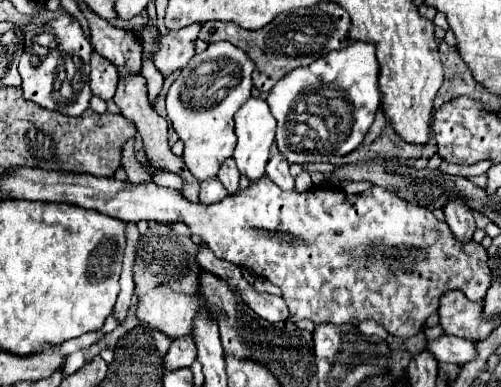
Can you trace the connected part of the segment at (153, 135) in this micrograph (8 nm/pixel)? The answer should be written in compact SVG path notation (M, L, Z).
M140 74L136 76L126 76L126 78L120 78L120 84L118 84L118 90L114 94L114 102L116 106L120 108L120 114L124 118L128 118L130 122L134 122L138 134L142 136L142 142L144 142L144 152L146 152L146 158L148 158L148 164L150 166L156 166L156 170L166 170L166 172L174 172L178 176L182 176L184 180L184 186L182 186L182 194L184 198L190 198L190 202L198 202L198 192L200 192L200 184L194 182L192 174L186 170L182 158L174 156L170 146L168 146L168 124L164 118L160 118L152 106L148 104L148 94L146 94L146 84L144 84L144 78Z

